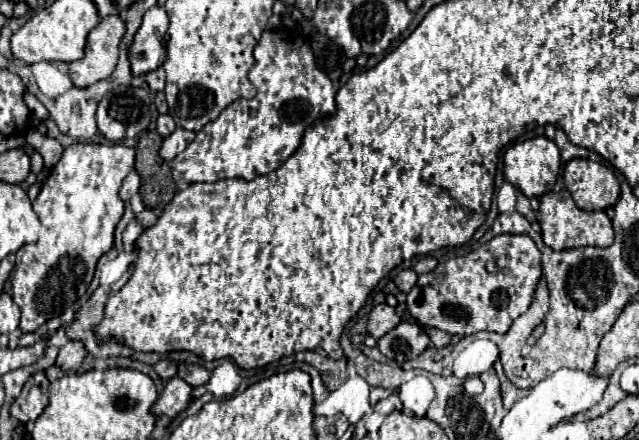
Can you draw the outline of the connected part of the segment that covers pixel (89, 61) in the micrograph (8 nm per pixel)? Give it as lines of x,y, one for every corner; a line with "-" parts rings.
118,16
102,18
102,22
90,30
84,58
70,64
70,80
76,88
88,88
114,72
124,32
126,26

